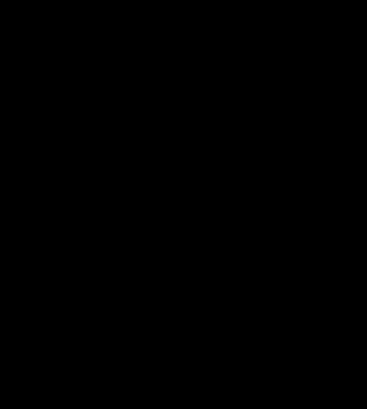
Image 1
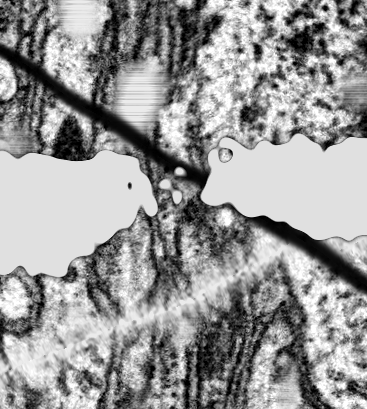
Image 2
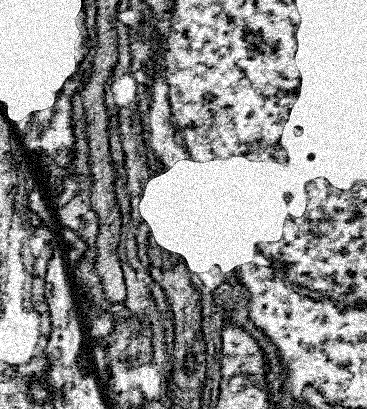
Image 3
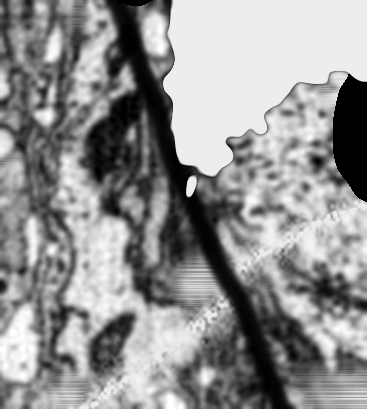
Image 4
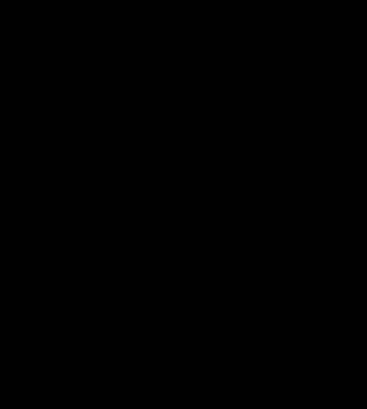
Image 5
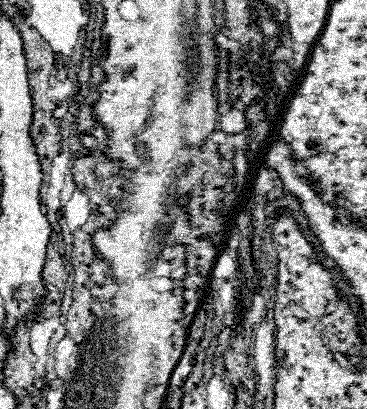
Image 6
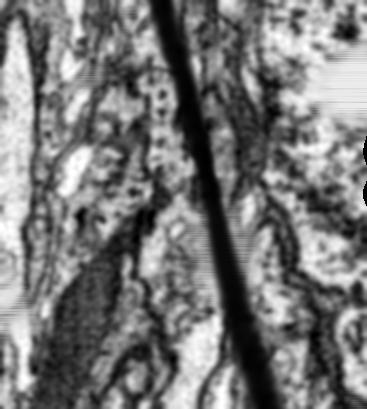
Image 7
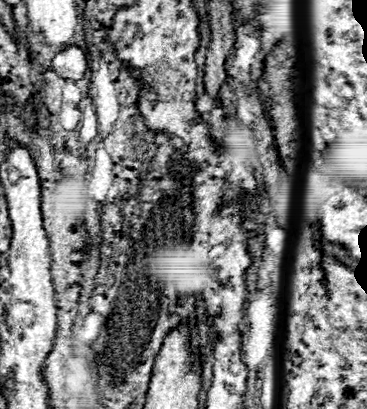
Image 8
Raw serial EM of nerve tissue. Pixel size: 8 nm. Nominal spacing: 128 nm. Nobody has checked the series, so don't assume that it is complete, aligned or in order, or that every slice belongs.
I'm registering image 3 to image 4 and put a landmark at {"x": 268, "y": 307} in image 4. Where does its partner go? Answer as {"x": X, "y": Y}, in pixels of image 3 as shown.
{"x": 260, "y": 299}

